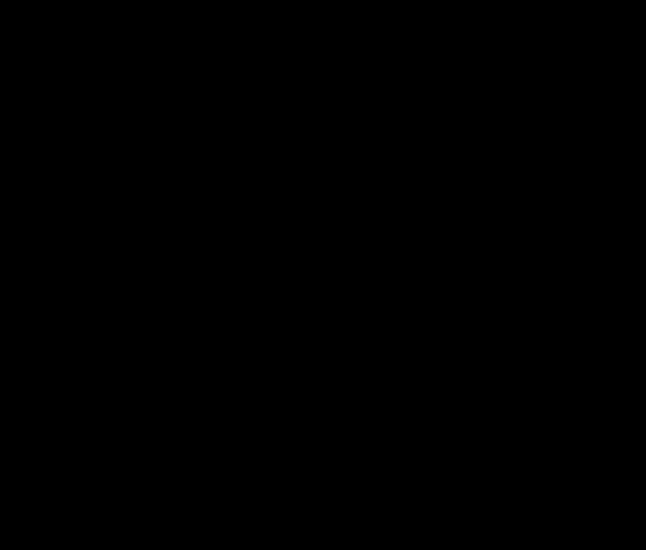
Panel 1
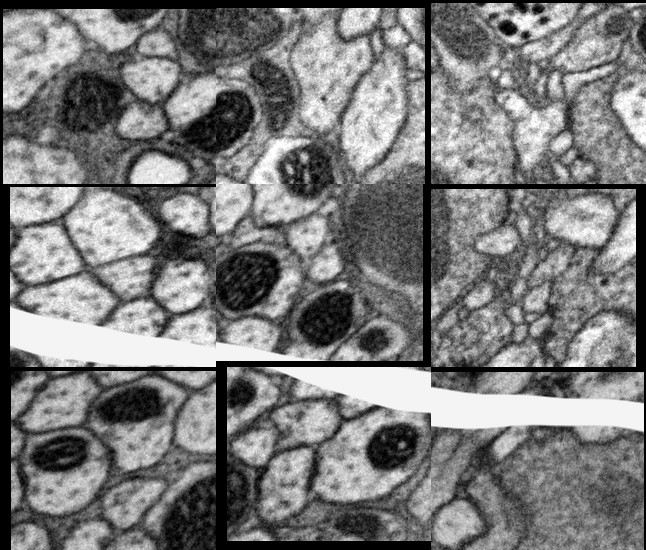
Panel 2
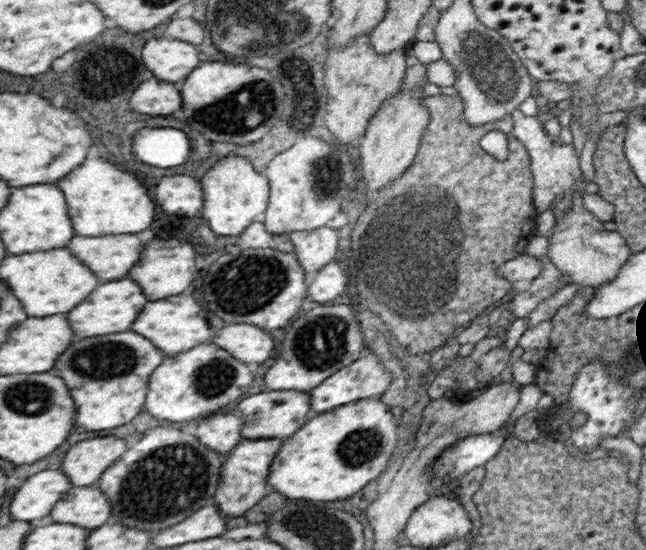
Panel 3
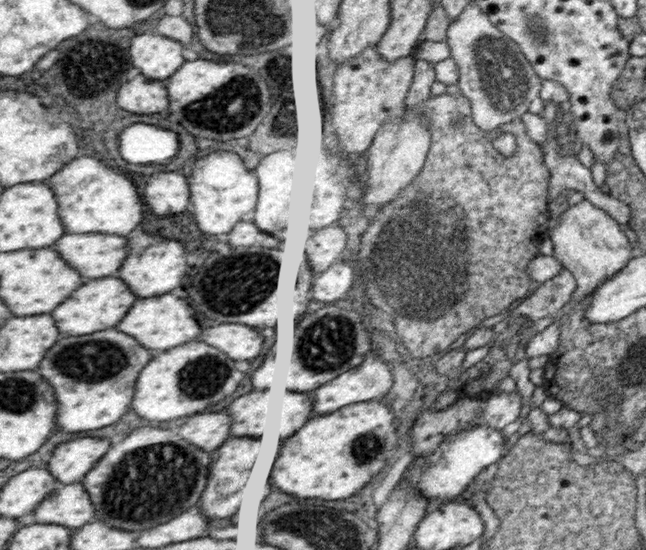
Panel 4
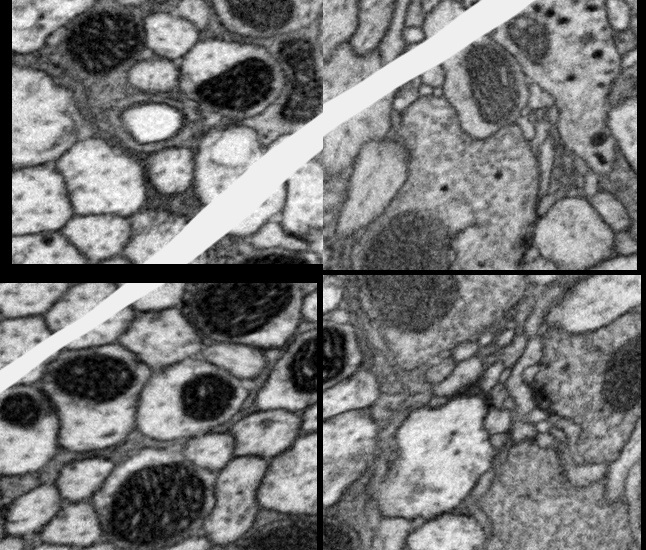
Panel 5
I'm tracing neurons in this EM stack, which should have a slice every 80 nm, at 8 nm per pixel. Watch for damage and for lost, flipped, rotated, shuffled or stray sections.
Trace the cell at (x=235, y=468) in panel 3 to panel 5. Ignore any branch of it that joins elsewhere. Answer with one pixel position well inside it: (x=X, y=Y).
(x=238, y=505)

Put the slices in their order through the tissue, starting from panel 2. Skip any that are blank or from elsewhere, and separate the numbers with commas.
2, 3, 4, 5

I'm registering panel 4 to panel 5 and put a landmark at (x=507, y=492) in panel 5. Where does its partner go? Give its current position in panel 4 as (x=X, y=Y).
(x=513, y=483)

